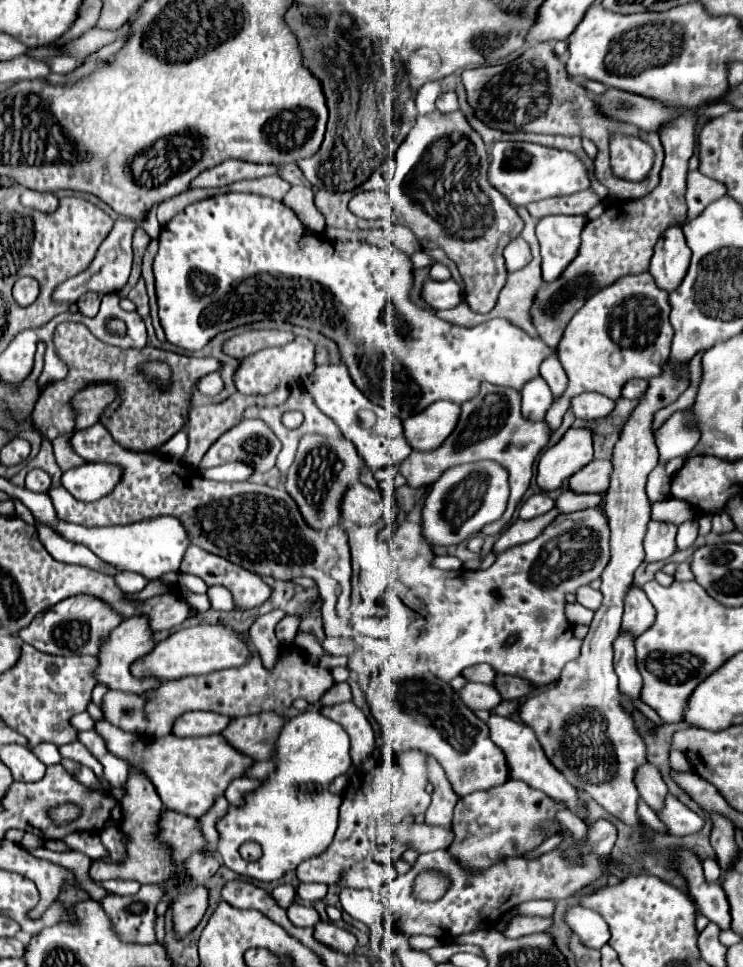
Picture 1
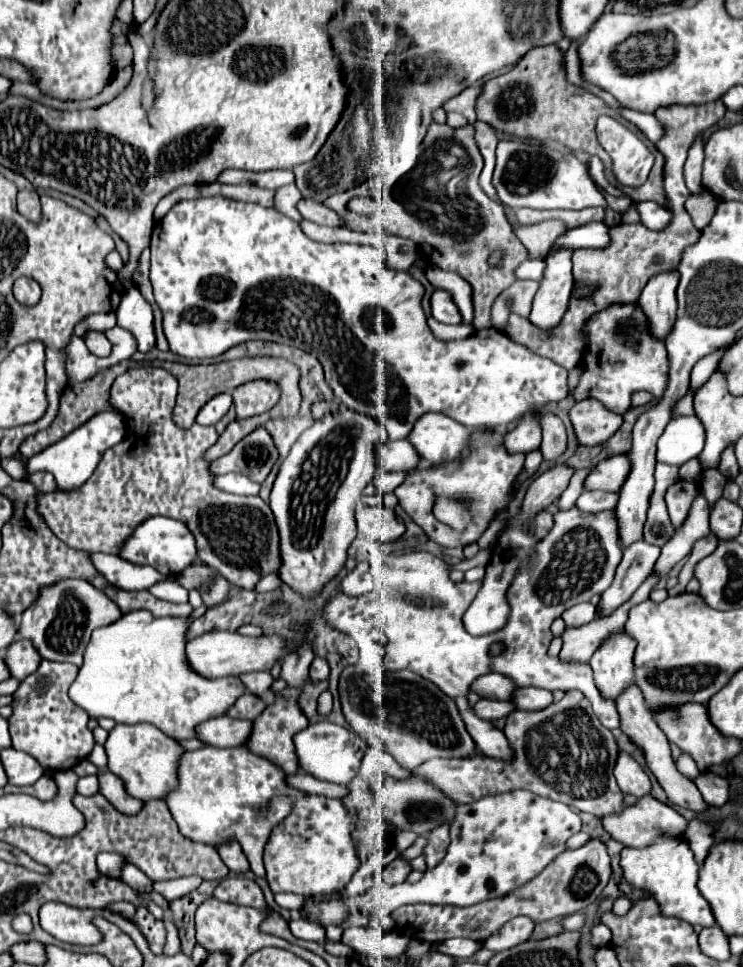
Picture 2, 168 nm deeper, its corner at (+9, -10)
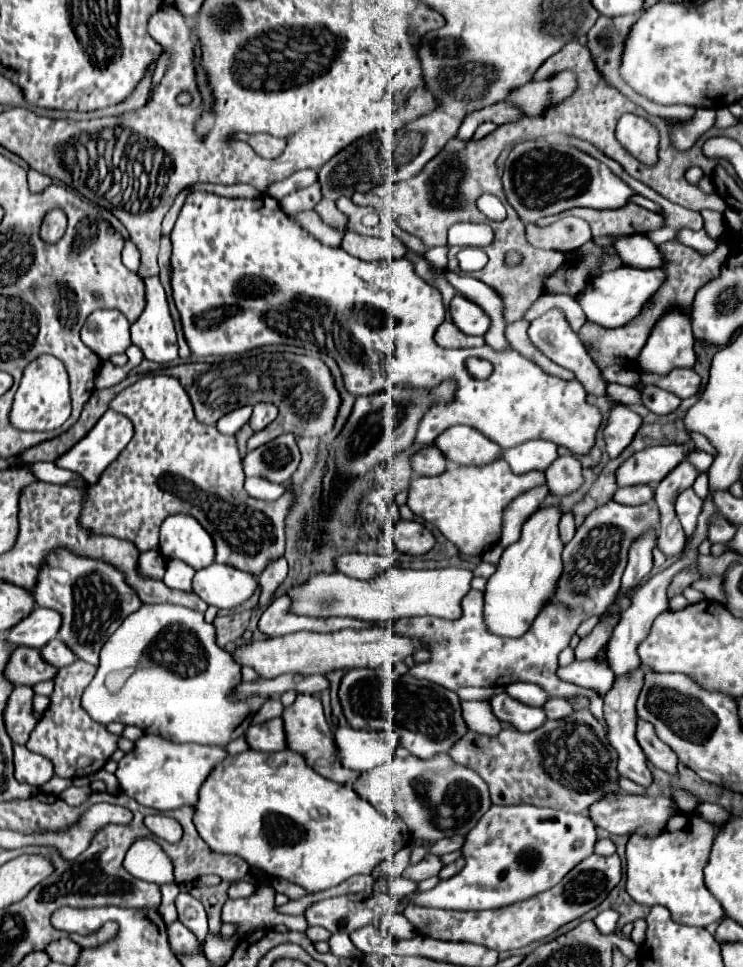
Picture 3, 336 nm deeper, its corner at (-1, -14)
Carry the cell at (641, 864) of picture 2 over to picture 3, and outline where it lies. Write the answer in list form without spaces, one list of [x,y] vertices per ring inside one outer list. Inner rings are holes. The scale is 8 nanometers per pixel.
[[[679,812],[675,818],[671,818],[665,826],[665,832],[661,832],[657,838],[641,838],[631,836],[627,842],[627,892],[629,896],[645,906],[665,906],[671,912],[671,918],[679,924],[687,926],[699,926],[707,928],[713,922],[721,922],[725,912],[721,904],[715,900],[715,896],[705,888],[703,882],[703,870],[709,862],[709,852],[713,846],[715,828],[699,818],[697,814],[685,814]]]

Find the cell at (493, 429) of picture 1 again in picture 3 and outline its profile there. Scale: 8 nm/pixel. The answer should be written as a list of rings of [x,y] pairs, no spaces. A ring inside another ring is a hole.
[[[497,458],[485,466],[455,466],[433,478],[415,478],[411,482],[407,506],[415,516],[433,524],[449,542],[457,546],[461,554],[481,556],[499,540],[503,506],[507,506],[515,494],[543,482],[543,472],[531,470],[525,474],[515,474],[503,458]]]

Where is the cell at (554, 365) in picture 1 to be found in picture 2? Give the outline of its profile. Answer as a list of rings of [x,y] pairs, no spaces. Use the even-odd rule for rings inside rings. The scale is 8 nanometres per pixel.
[[[543,414],[543,442],[541,442],[541,454],[543,460],[555,462],[565,450],[567,450],[567,434],[563,422],[553,414]]]

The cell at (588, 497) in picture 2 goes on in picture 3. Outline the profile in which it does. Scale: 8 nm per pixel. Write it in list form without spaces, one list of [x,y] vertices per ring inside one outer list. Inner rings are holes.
[[[629,486],[629,488],[619,488],[613,494],[613,502],[625,504],[625,506],[639,506],[639,504],[649,504],[653,500],[653,488],[651,486]]]

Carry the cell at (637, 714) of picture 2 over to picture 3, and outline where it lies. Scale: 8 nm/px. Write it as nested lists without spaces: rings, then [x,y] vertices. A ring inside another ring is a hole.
[[[641,718],[637,720],[637,740],[639,740],[639,746],[643,748],[647,760],[655,768],[659,768],[671,776],[677,776],[677,754],[665,742],[661,742],[657,738],[651,722],[645,722]]]

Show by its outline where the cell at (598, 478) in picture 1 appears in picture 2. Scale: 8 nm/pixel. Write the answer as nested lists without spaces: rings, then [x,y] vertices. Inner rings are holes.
[[[617,454],[601,460],[595,470],[585,478],[587,490],[609,490],[619,492],[629,474],[629,456]]]

